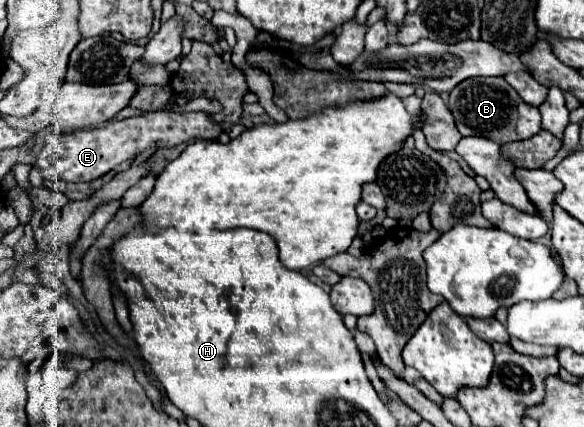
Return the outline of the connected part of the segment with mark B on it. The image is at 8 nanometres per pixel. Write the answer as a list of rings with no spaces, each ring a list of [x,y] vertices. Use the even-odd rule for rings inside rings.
[[[469,78],[449,94],[449,110],[463,136],[485,136],[497,144],[527,140],[541,130],[541,114],[535,106],[525,106],[519,94],[503,78]]]

